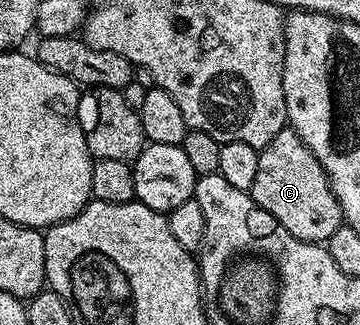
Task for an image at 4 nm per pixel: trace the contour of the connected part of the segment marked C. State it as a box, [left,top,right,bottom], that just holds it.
[250,129,344,244]

